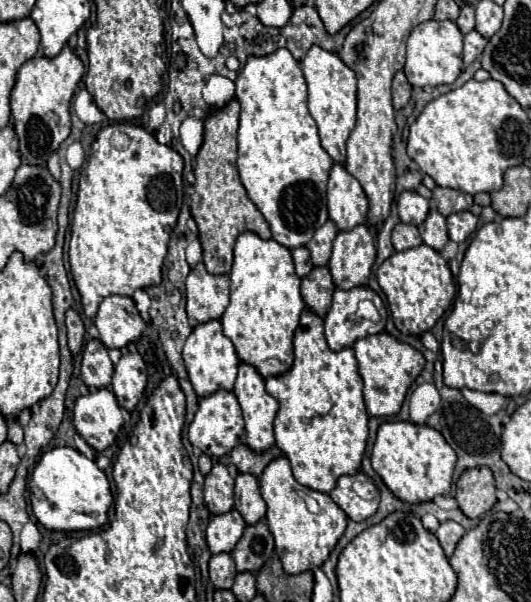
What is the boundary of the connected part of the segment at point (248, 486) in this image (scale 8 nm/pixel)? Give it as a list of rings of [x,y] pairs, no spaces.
[[[237,475],[235,479],[235,509],[247,525],[255,525],[265,517],[265,501],[261,499],[257,477]]]

